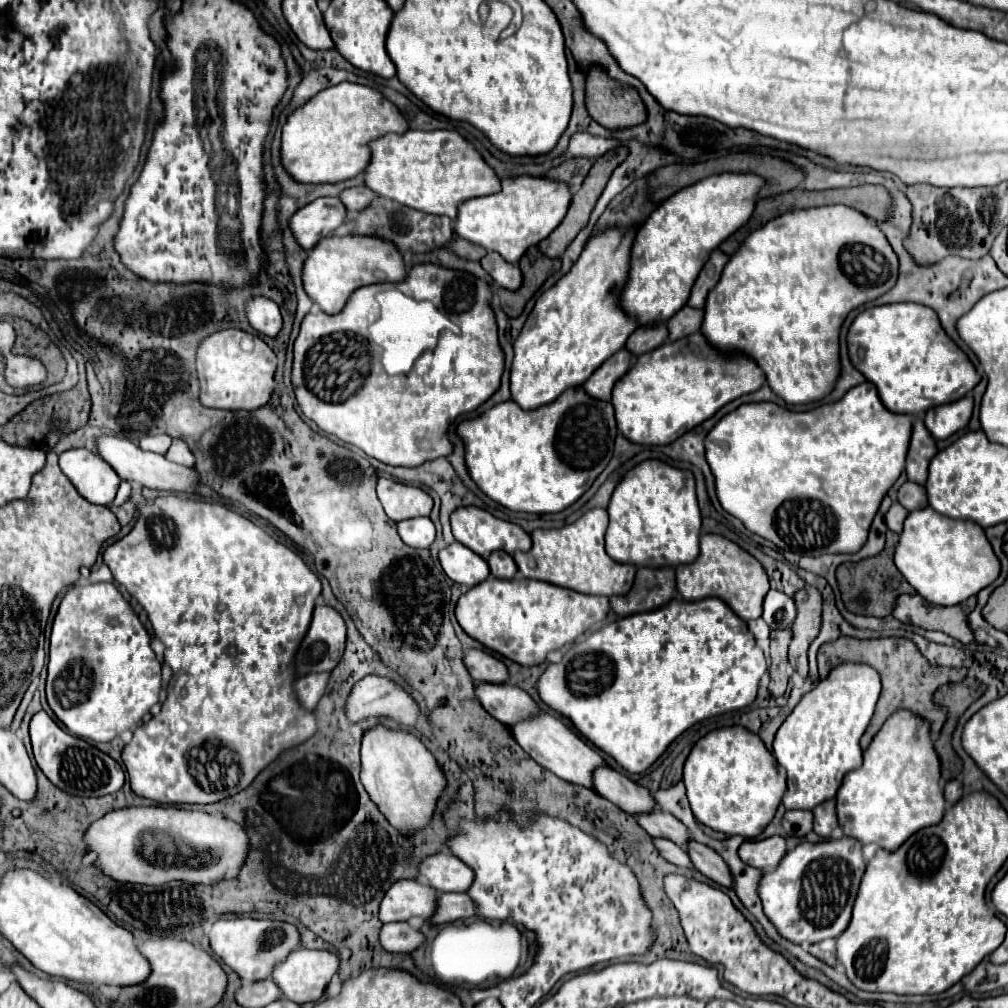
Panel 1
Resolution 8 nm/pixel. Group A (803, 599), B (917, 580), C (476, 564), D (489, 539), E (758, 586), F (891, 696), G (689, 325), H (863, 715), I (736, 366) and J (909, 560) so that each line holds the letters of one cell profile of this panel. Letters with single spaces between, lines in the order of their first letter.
A
B J
C
D
E
F
G
H
I

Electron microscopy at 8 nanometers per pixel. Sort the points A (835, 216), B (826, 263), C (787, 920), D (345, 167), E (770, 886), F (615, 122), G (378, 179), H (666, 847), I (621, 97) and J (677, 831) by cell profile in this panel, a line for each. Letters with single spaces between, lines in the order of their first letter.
A B
C E
D
F I
G
H
J

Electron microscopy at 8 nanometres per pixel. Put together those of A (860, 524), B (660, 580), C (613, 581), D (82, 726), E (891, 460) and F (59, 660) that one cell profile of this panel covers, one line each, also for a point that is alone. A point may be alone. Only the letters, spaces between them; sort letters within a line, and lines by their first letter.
A E
B
C
D F

